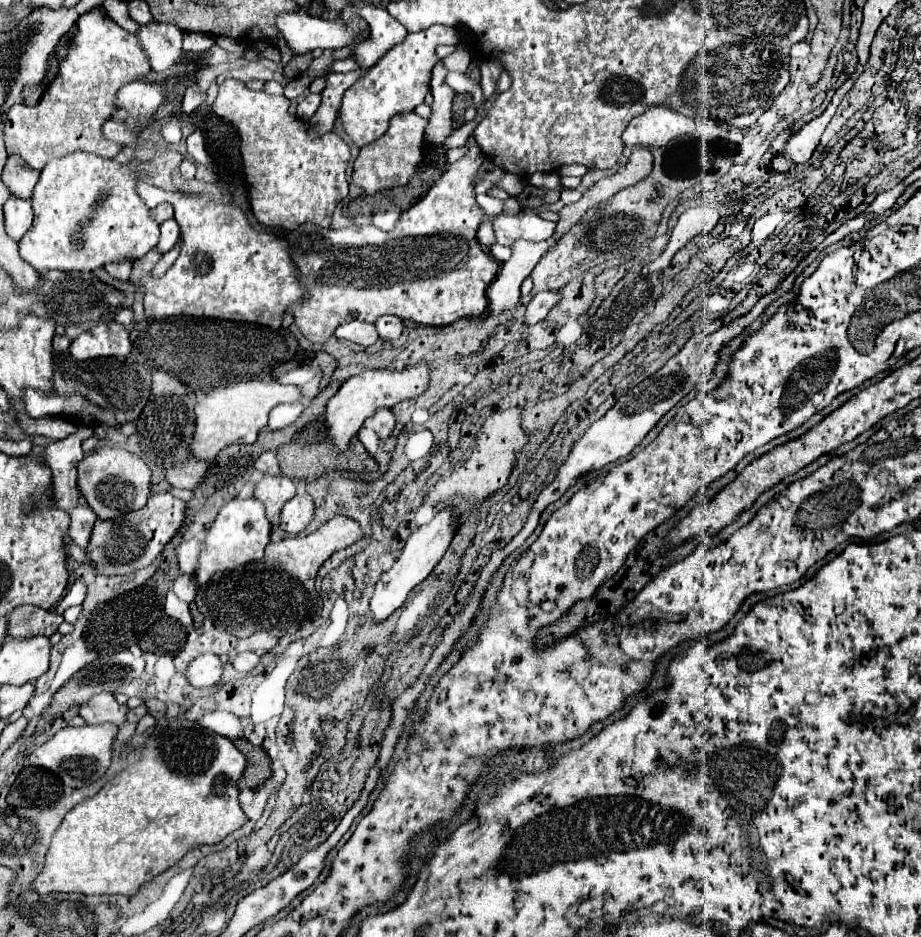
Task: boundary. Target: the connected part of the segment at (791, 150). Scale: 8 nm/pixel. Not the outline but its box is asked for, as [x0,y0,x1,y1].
[785,79,853,165]

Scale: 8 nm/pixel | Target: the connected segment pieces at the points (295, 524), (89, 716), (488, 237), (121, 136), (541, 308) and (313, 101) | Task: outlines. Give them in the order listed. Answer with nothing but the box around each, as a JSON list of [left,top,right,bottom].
[[279,493,315,535],[79,693,129,727],[477,219,495,251],[103,121,137,145],[525,291,561,325],[297,93,321,121]]

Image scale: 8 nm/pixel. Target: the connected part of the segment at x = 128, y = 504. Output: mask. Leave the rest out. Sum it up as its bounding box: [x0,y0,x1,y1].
[79,447,151,519]

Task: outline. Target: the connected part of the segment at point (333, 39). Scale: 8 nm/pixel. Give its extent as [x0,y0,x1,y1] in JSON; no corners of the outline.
[273,7,359,55]

